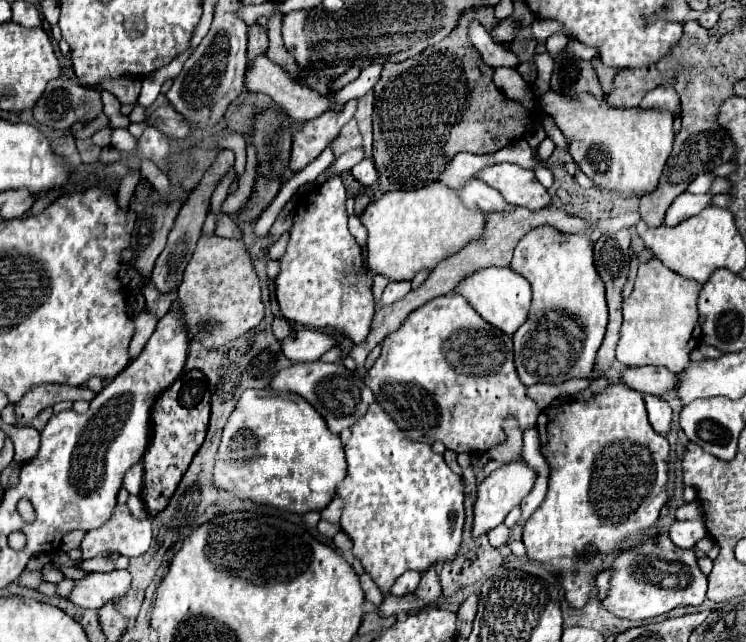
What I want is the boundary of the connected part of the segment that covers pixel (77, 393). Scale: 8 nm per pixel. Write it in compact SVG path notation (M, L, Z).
M36 385L28 389L22 399L14 405L14 413L18 419L18 427L28 425L44 407L52 407L58 401L78 401L86 399L92 401L96 397L94 391L88 387L70 387L70 385Z

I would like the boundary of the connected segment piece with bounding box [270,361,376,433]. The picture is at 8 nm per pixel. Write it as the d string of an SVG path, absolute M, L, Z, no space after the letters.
M316 361L316 363L300 363L294 367L288 367L280 371L276 379L272 379L270 387L274 391L296 393L304 397L324 417L332 433L340 433L342 429L352 427L352 423L356 423L360 415L364 415L364 411L368 411L368 407L376 401L372 391L366 387L366 383L356 373L348 371L340 361L338 363Z

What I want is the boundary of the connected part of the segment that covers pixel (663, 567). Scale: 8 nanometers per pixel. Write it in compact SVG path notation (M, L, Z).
M656 533L642 545L628 547L612 565L614 579L604 607L618 617L646 619L668 613L680 605L700 605L706 599L706 575L698 567L696 553L676 547L668 535Z

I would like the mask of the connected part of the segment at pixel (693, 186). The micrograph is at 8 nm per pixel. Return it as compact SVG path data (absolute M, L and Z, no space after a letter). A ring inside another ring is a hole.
M702 173L702 175L698 175L698 177L690 183L690 187L688 187L686 191L690 191L690 193L706 193L706 191L712 187L714 179L716 179L714 173Z

